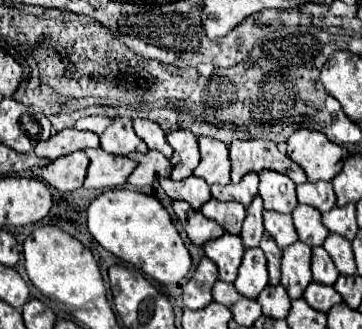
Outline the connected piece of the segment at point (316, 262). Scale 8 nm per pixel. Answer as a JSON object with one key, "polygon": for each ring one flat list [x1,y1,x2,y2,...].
{"polygon":[[322,246,312,248,312,278,320,284,334,284,338,280,340,272,336,270,332,258]]}

